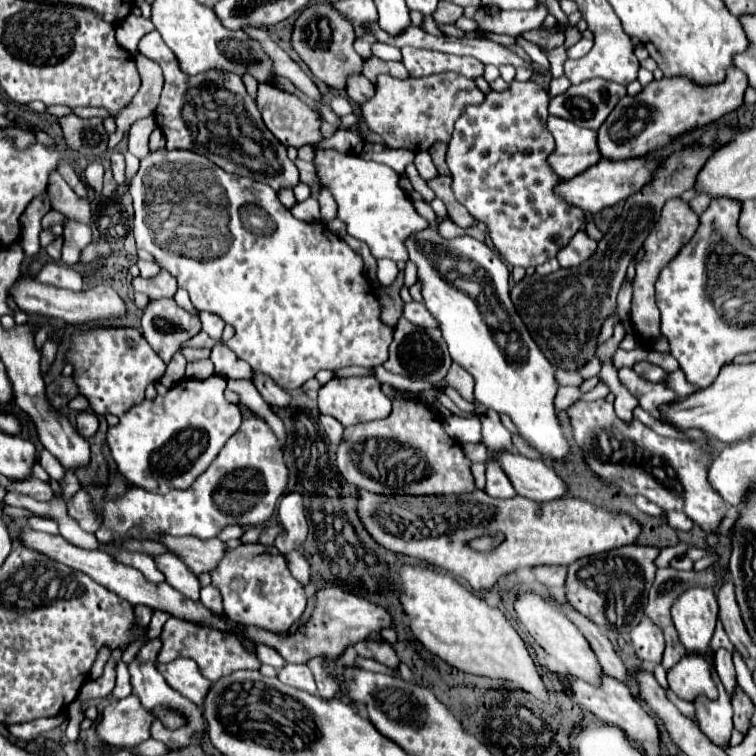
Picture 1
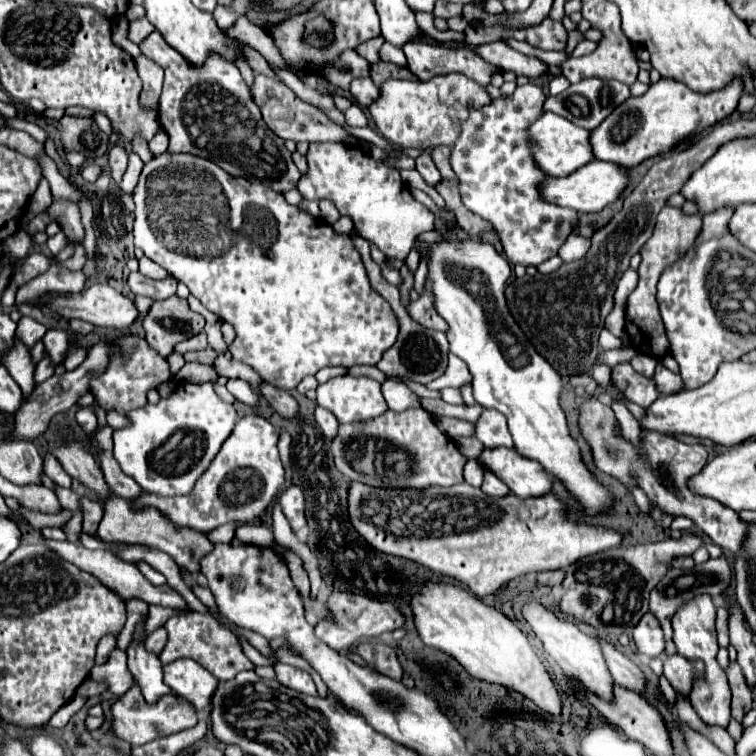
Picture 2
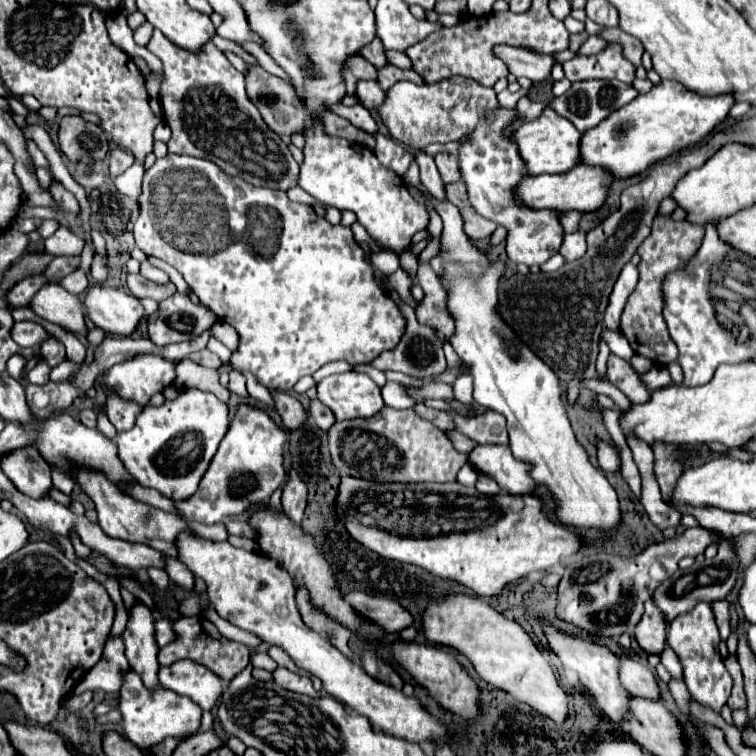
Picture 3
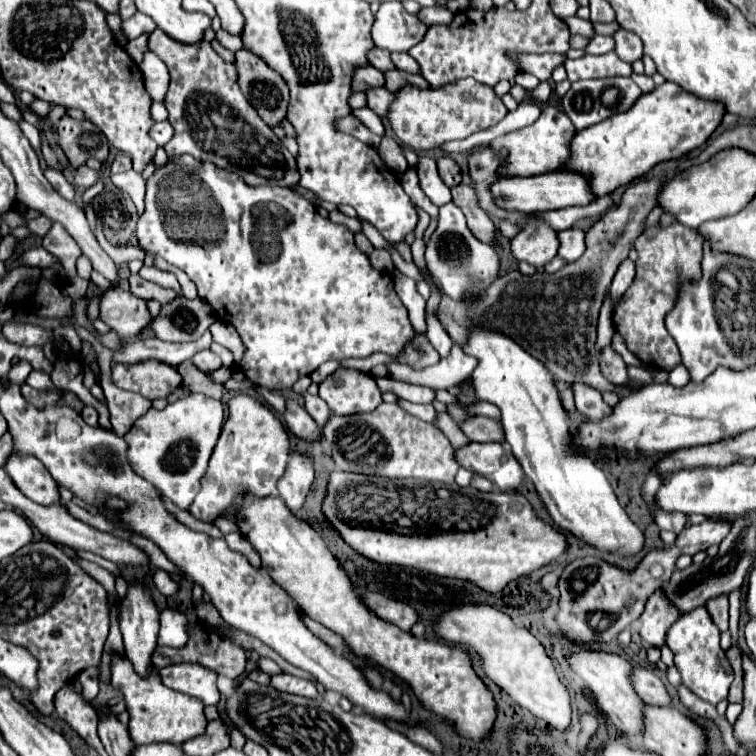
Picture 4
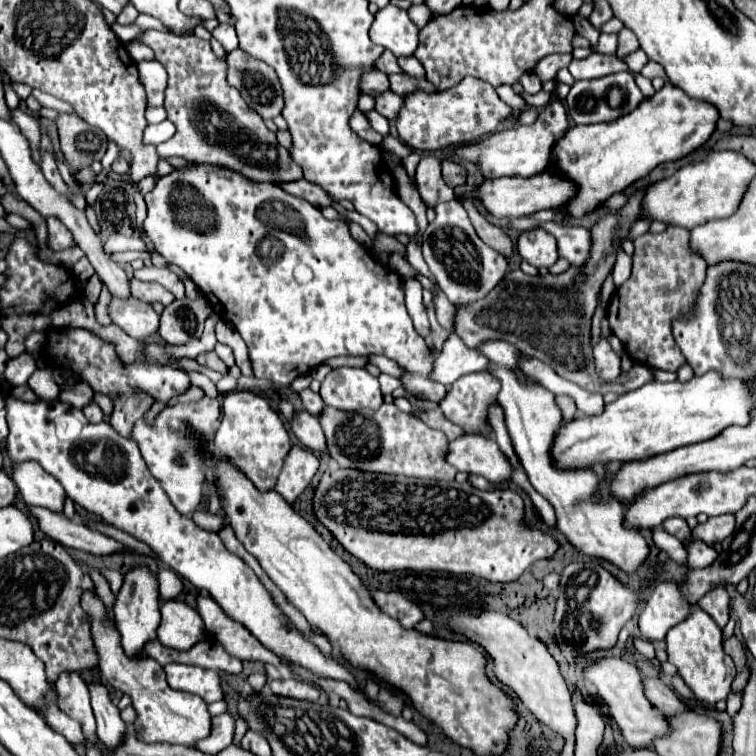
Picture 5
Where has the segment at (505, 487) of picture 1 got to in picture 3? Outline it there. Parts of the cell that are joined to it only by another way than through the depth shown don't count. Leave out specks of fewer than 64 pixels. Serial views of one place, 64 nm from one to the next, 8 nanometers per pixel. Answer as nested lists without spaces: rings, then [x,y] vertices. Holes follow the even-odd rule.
[[[480,474],[478,482],[476,482],[476,490],[480,490],[482,494],[498,494],[500,492],[500,486],[490,476]]]

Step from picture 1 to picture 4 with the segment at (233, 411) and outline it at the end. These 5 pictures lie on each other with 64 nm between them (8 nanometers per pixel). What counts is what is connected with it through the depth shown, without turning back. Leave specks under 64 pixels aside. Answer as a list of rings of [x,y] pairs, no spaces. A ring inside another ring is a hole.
[[[190,394],[164,410],[150,408],[142,418],[134,422],[130,432],[124,436],[128,442],[128,460],[134,470],[146,480],[154,480],[154,486],[178,508],[188,510],[200,492],[200,478],[208,468],[212,448],[220,436],[224,424],[224,406],[220,400],[204,394]]]

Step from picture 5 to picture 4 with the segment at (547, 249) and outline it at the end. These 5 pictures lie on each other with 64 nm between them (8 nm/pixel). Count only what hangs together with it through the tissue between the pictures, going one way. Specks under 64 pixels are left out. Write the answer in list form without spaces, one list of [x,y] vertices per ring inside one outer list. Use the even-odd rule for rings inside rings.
[[[530,220],[520,234],[512,238],[512,254],[532,266],[546,266],[558,252],[556,230],[540,220]]]

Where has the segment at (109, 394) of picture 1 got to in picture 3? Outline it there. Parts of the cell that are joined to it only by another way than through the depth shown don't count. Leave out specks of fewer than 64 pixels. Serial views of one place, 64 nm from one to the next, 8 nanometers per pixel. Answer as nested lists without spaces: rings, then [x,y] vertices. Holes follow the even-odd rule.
[[[142,354],[124,364],[116,364],[104,376],[104,382],[122,398],[132,398],[140,404],[148,404],[154,394],[168,388],[174,380],[174,364],[154,354]]]

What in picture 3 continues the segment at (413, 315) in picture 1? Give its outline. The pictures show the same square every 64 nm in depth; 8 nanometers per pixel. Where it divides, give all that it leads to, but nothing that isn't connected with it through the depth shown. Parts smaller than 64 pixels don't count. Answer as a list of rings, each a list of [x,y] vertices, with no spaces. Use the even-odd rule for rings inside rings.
[[[424,276],[420,278],[420,286],[424,288],[426,296],[420,302],[416,316],[418,322],[424,326],[438,328],[444,338],[454,336],[454,318],[450,318],[450,312],[446,312],[446,290],[442,290],[438,276]]]

